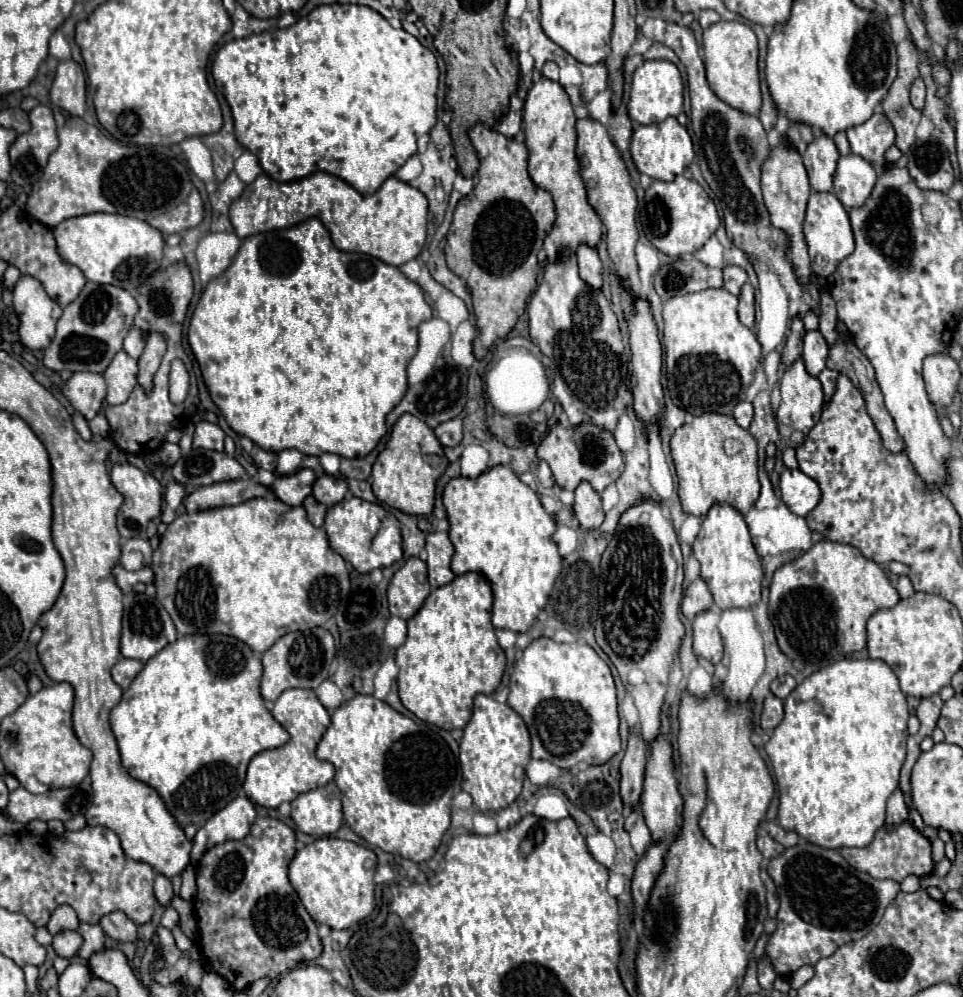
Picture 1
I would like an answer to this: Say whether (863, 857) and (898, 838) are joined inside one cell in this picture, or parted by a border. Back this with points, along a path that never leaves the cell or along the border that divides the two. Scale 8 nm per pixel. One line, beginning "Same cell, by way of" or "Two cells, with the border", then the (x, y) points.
Same cell, by way of (884, 859)

